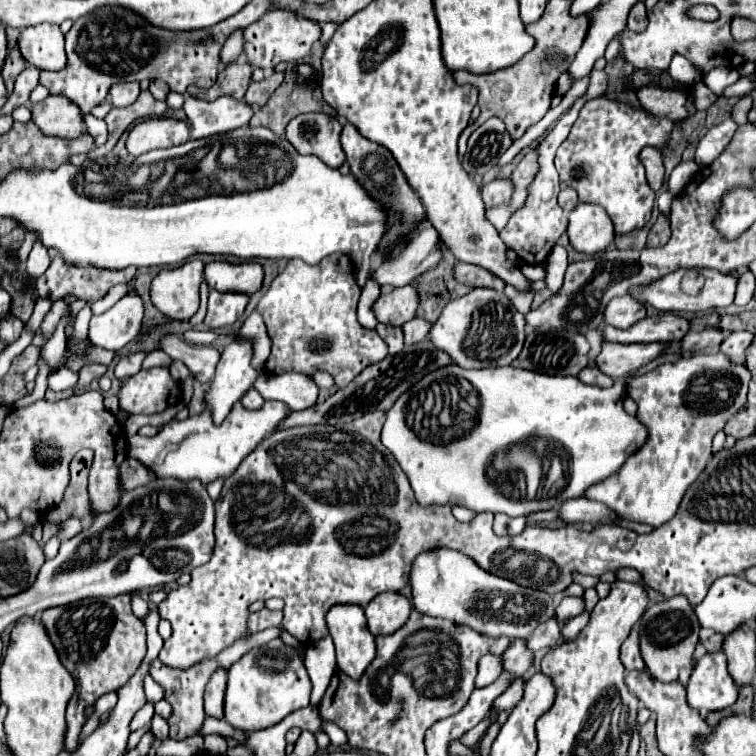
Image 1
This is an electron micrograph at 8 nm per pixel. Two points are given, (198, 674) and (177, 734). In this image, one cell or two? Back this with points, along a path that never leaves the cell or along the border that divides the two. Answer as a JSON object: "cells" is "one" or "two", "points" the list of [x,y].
{"cells":"one","points":[[196,706]]}

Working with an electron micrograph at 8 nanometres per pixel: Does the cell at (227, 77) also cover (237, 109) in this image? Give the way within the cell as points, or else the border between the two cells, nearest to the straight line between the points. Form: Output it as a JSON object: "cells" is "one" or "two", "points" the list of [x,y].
{"cells":"two","points":[[186,94],[193,96],[194,98],[204,99],[207,101],[214,101],[218,98],[221,98],[222,96],[233,96],[238,100],[244,99]]}

